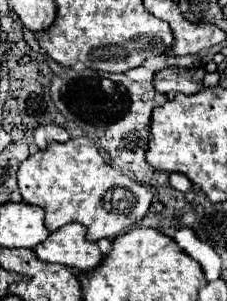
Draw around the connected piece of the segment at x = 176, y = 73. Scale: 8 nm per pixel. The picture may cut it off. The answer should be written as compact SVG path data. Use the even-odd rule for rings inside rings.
M165 68L155 74L153 86L165 96L173 96L177 92L197 94L203 88L203 76L205 68Z

